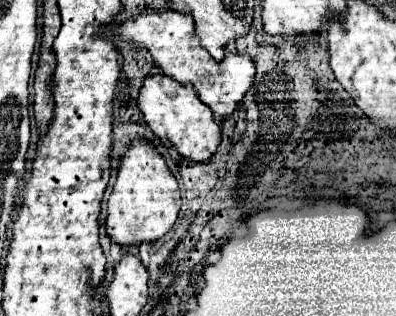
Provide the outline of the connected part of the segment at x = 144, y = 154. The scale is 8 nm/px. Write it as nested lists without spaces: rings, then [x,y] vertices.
[[[133,141],[127,149],[125,157],[121,159],[117,183],[113,185],[107,207],[107,235],[121,247],[151,243],[171,231],[181,209],[179,187],[163,157],[149,141]]]

